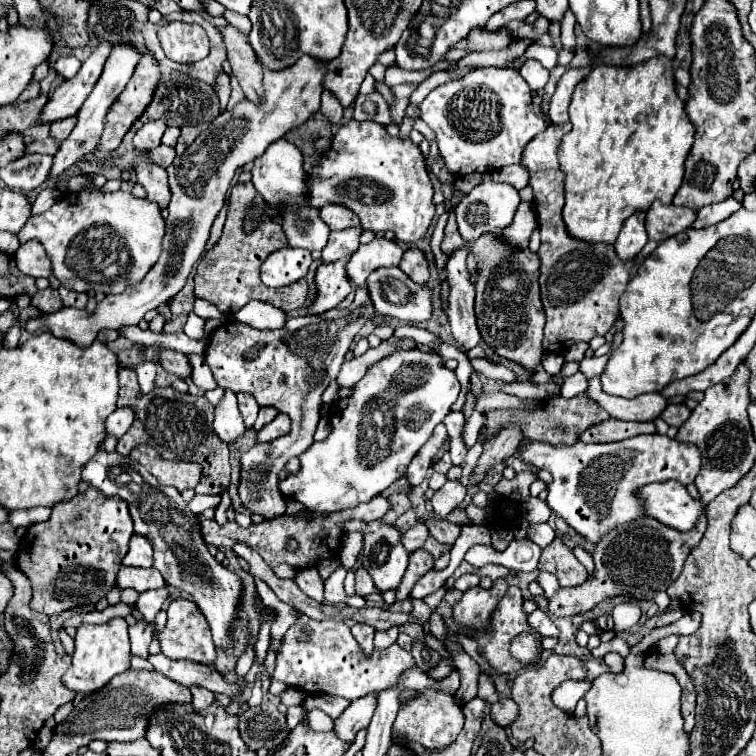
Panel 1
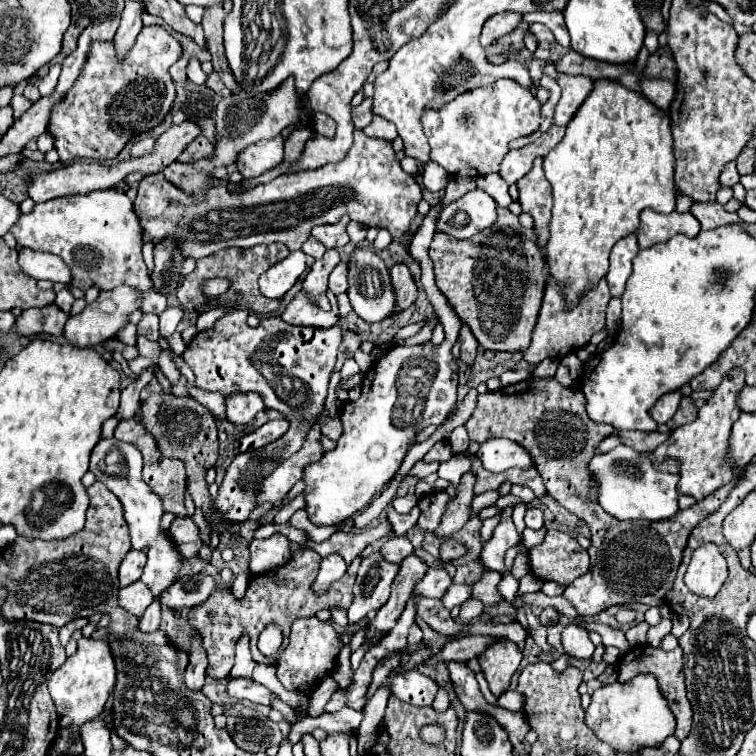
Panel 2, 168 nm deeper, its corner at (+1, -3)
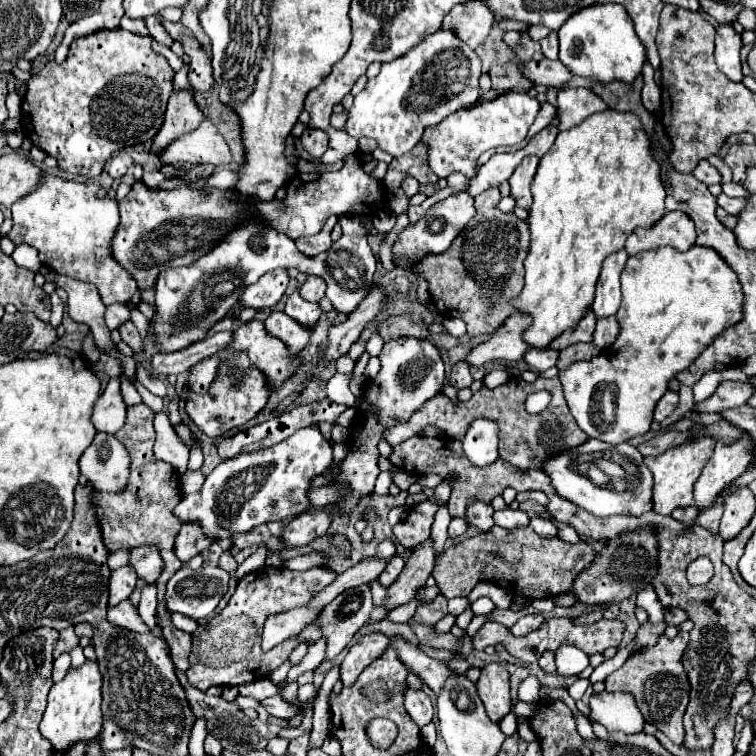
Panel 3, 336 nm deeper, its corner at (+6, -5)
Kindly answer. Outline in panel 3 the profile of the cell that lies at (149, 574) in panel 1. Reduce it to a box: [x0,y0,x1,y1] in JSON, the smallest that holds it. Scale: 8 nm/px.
[108,598,150,632]

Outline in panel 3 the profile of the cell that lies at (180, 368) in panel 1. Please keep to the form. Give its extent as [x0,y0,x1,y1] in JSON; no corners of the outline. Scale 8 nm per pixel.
[120,322,142,354]

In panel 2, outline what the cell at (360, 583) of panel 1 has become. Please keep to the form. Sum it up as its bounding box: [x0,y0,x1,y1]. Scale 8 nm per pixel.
[187,550,361,680]

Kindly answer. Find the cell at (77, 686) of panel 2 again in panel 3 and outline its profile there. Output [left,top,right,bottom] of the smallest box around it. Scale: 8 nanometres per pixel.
[40,660,102,750]

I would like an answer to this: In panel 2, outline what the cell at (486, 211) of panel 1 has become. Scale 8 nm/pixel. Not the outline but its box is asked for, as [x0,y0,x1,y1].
[437,188,495,240]

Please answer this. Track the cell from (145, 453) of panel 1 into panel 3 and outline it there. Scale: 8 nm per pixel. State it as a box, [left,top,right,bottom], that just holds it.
[96,404,192,674]

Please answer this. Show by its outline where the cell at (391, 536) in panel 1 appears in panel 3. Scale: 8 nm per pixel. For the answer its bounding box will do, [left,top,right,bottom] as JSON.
[318,584,374,660]

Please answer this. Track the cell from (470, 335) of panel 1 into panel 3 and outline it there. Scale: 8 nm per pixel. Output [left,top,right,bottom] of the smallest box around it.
[450,360,474,390]

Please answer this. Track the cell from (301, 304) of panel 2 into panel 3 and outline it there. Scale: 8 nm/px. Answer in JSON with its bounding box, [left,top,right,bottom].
[264,310,316,354]

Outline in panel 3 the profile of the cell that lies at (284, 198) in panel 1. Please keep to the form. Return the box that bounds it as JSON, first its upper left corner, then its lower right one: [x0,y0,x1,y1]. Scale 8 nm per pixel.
[162,120,232,166]

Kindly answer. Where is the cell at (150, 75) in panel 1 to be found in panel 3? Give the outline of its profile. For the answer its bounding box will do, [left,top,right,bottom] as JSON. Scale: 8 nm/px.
[22,28,174,178]

